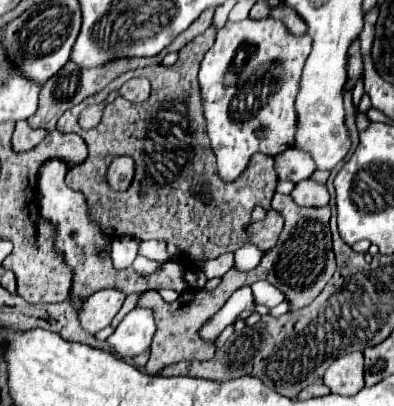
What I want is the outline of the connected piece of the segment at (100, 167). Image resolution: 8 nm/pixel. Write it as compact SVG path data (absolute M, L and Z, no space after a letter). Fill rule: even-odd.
M208 28L204 34L194 38L180 50L180 58L174 66L158 64L122 74L102 92L86 98L58 120L60 132L74 132L88 144L88 158L68 170L66 184L68 188L84 194L92 222L96 222L108 238L132 236L138 240L156 238L172 242L178 248L178 256L190 266L196 266L196 262L202 260L218 258L224 252L236 252L244 244L254 244L262 252L268 252L276 246L282 232L282 216L270 206L278 176L274 164L270 166L268 154L254 154L250 160L254 164L248 164L236 182L222 182L216 174L216 156L206 136L196 78L204 54L214 44L214 36L216 30ZM134 76L146 76L150 80L150 98L142 104L132 104L122 96L116 96L114 102L104 106L100 124L96 128L82 130L78 124L80 112L88 104L102 104ZM170 108L186 108L184 118L172 120L172 114L166 114ZM120 154L132 156L136 162L134 182L126 192L114 192L106 182L108 162ZM258 204L266 210L266 218L252 224L250 214Z

